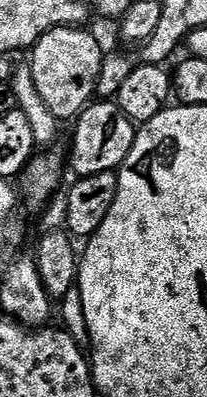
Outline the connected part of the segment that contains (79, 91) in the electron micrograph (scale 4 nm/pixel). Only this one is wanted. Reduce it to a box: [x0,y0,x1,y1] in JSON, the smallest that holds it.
[27,27,105,121]

